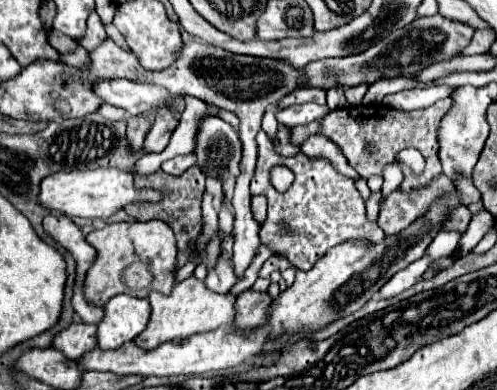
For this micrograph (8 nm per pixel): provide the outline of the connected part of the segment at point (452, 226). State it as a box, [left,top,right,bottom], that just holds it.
[441,205,471,233]

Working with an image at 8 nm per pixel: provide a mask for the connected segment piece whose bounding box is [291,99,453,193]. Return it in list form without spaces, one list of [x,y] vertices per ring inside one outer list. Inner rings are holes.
[[[443,99],[433,103],[427,109],[419,109],[419,111],[395,111],[395,109],[387,109],[385,105],[369,105],[369,107],[345,107],[341,117],[339,117],[339,109],[333,109],[325,119],[321,119],[321,123],[311,123],[311,127],[293,127],[291,129],[291,143],[301,147],[301,143],[311,137],[311,135],[323,135],[327,139],[331,139],[341,153],[347,157],[349,165],[365,179],[369,179],[371,175],[383,175],[385,165],[389,165],[393,161],[393,157],[405,149],[405,147],[415,147],[421,151],[421,155],[427,161],[425,173],[423,175],[409,175],[409,179],[405,179],[401,183],[401,191],[405,193],[413,193],[421,187],[427,187],[435,177],[441,175],[441,161],[439,161],[439,125],[441,119],[445,117],[445,111],[449,111],[453,105],[453,99]],[[363,141],[373,141],[375,143],[375,151],[373,153],[365,153],[365,149],[361,149]]]

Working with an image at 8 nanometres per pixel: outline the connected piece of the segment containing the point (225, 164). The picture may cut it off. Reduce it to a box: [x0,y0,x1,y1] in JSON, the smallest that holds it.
[195,115,241,179]

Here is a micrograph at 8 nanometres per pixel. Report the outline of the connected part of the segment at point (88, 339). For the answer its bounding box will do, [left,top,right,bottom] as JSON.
[53,321,95,361]

